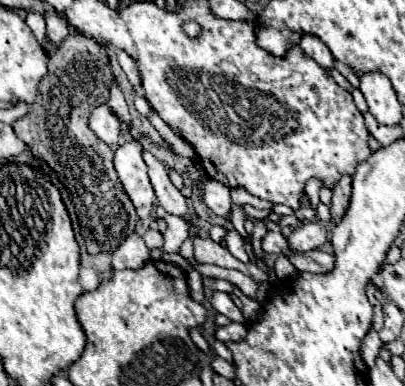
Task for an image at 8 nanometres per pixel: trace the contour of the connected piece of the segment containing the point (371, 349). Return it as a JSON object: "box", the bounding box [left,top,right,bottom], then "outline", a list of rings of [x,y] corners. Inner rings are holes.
{"box":[362,330,382,368],"outline":[[[370,330],[366,334],[366,338],[362,340],[362,358],[364,358],[364,362],[366,362],[368,368],[374,368],[380,348],[382,348],[382,342],[380,342],[378,334],[374,330]]]}

